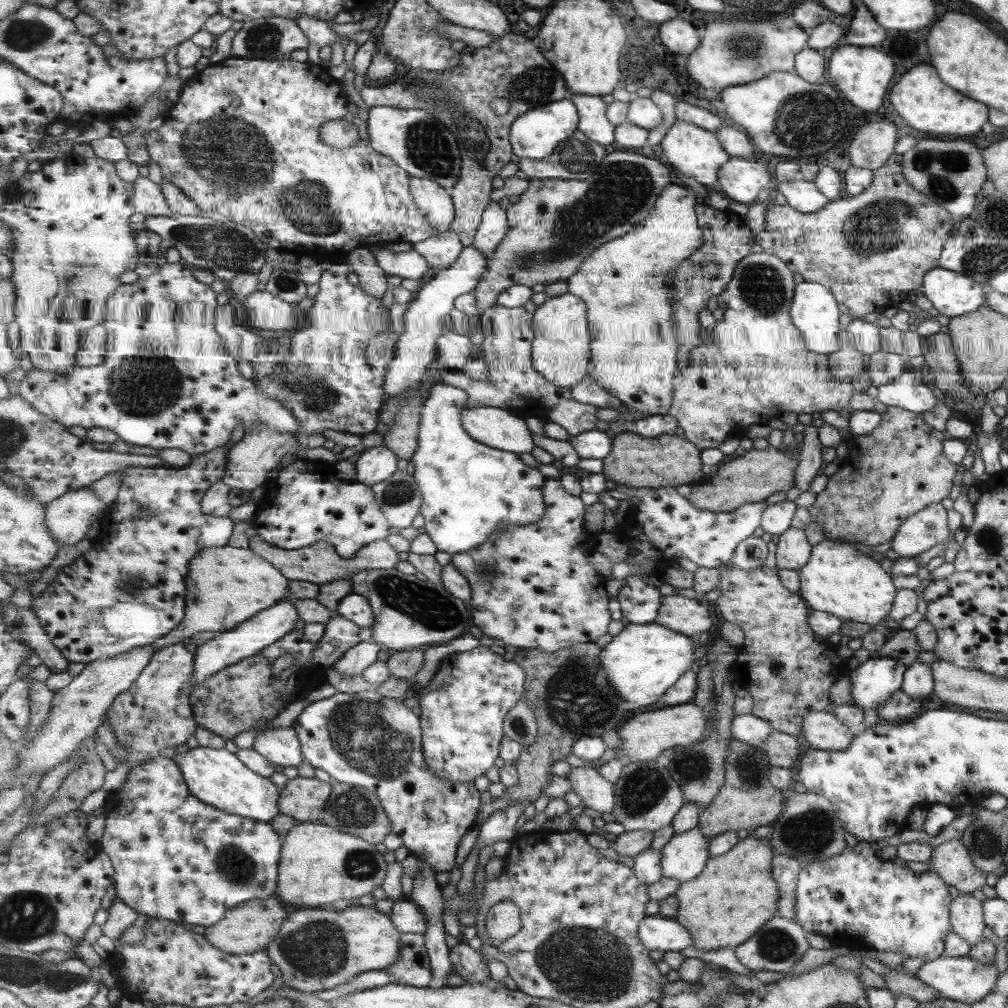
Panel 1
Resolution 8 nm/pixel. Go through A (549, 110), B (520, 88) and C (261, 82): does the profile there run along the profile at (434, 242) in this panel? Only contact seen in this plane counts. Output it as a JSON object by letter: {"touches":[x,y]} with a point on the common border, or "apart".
{"A":"apart","B":{"touches":[458,235]},"C":{"touches":[426,238]}}

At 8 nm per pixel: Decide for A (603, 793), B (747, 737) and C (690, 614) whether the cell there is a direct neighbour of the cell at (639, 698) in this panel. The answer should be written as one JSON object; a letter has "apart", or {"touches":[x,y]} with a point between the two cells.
{"A":"apart","B":"apart","C":{"touches":[673,629]}}

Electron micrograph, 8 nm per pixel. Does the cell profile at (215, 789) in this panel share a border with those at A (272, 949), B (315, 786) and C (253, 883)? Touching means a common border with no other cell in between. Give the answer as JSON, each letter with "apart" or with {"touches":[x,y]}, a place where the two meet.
{"A":"apart","B":{"touches":[278,802]},"C":{"touches":[209,804]}}

